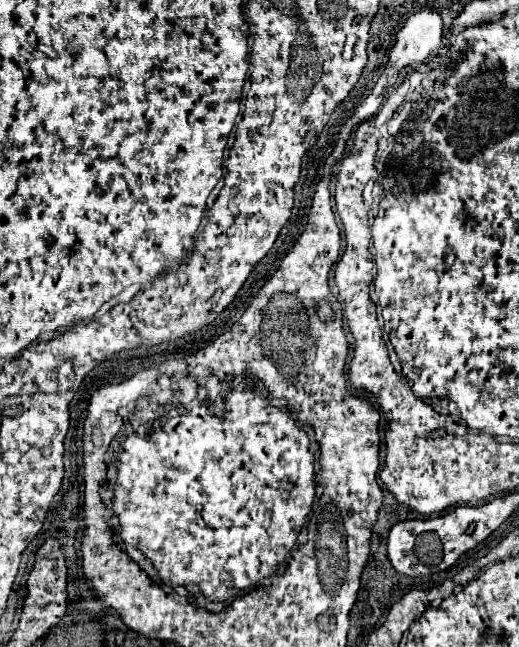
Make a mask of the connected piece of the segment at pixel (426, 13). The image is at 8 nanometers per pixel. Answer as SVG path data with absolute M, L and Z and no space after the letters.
M422 9L408 17L404 27L396 35L396 43L389 52L385 71L379 77L376 89L392 87L398 71L412 65L424 63L432 49L440 45L442 39L442 17L432 9Z

